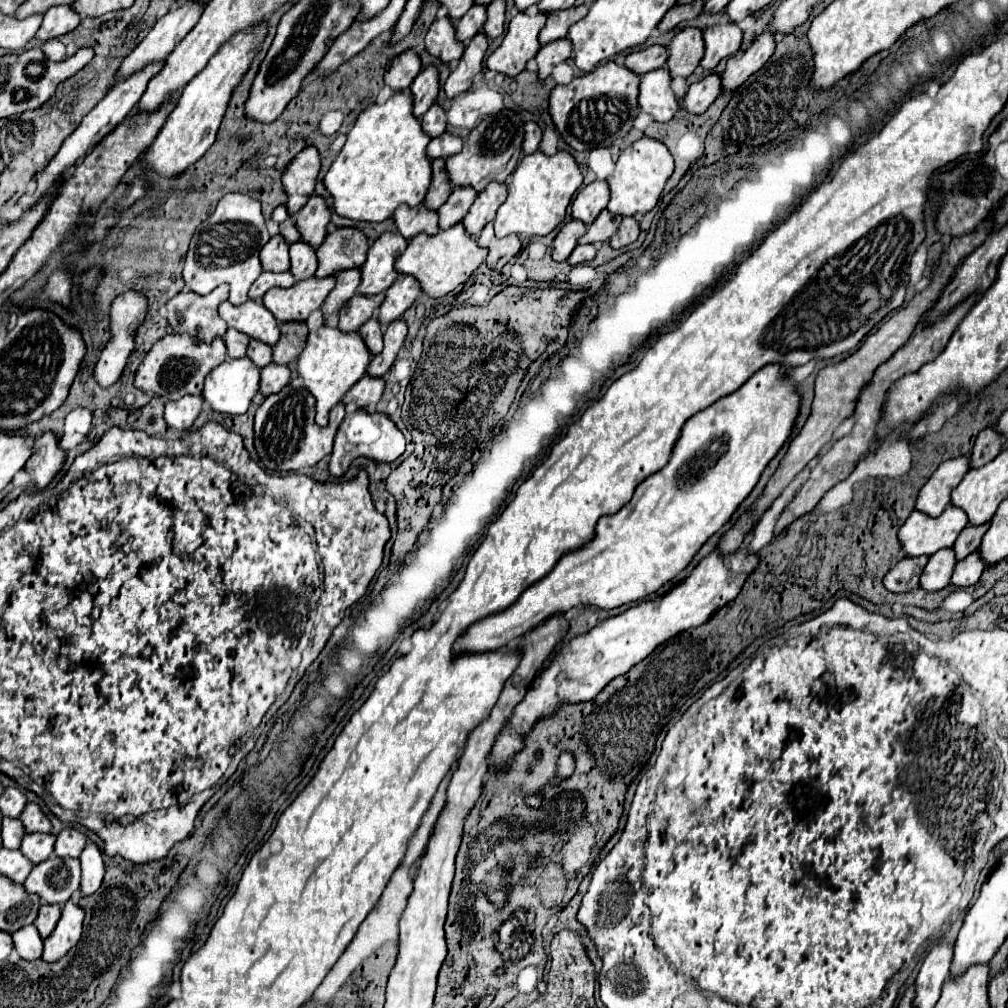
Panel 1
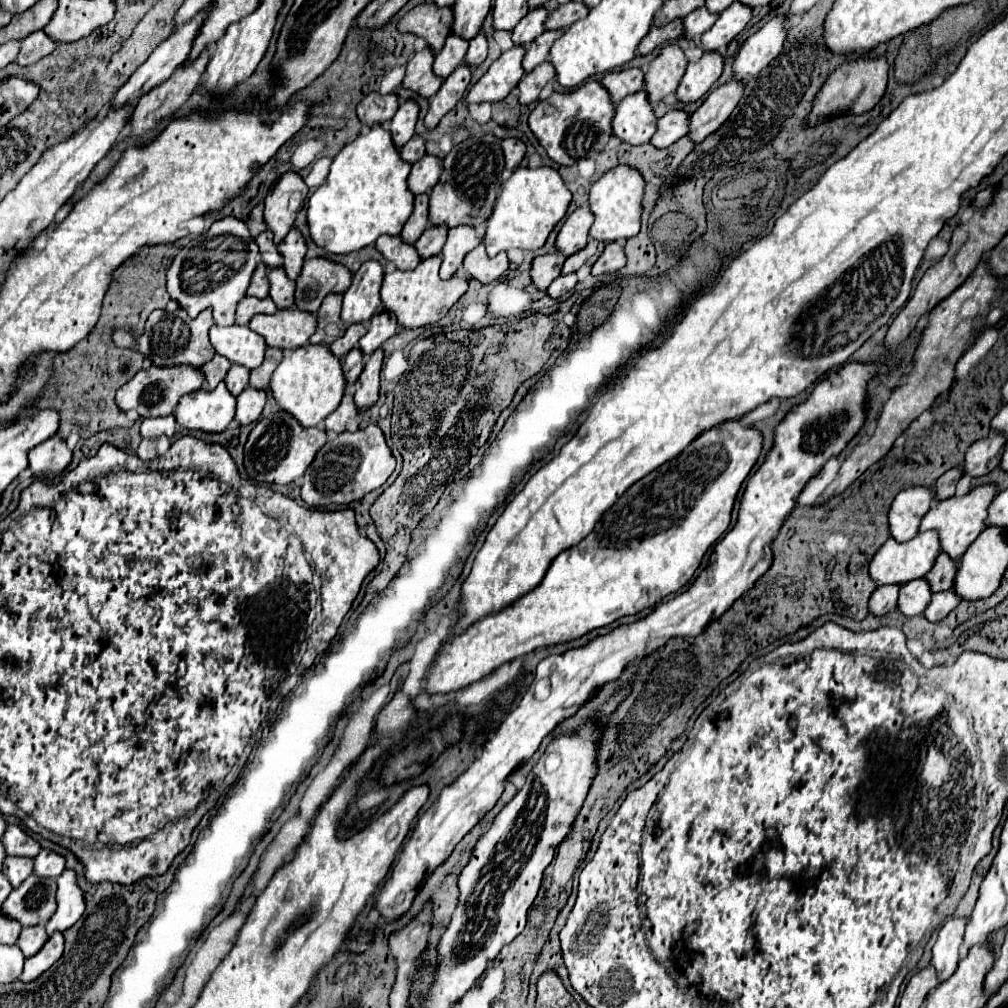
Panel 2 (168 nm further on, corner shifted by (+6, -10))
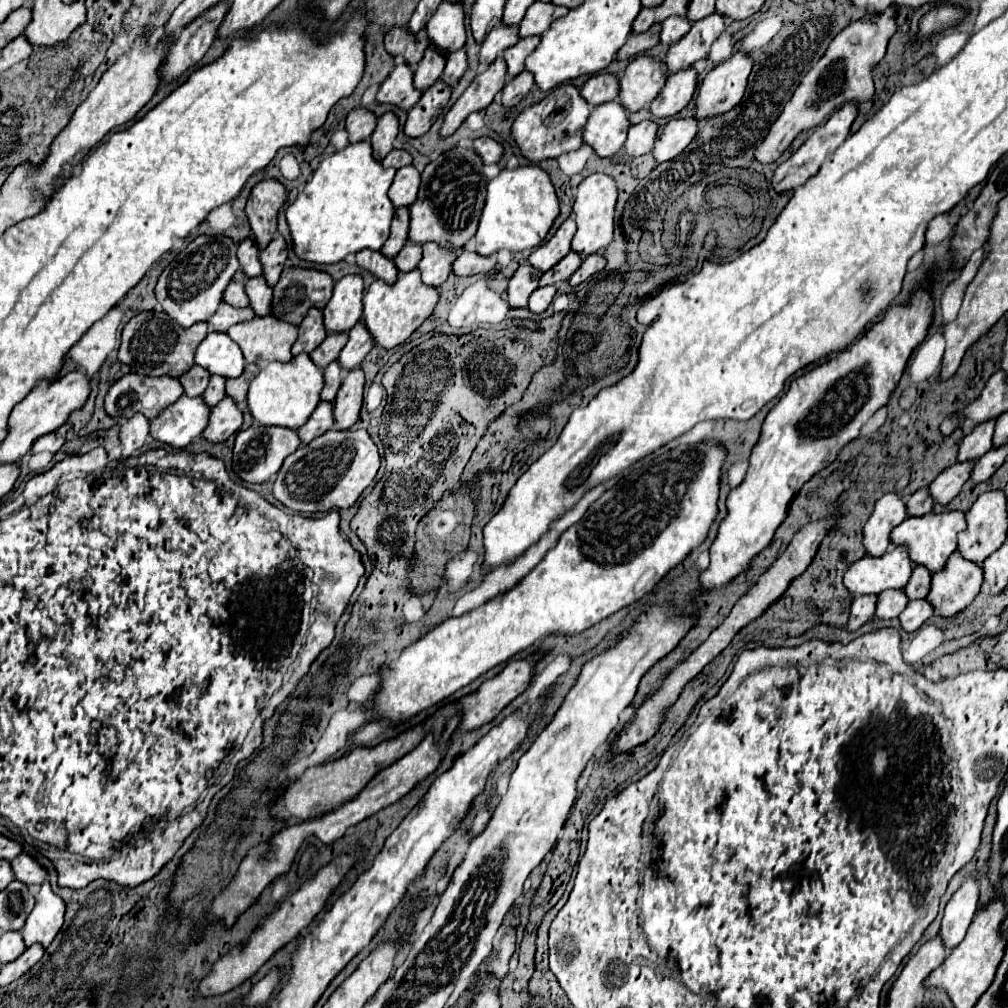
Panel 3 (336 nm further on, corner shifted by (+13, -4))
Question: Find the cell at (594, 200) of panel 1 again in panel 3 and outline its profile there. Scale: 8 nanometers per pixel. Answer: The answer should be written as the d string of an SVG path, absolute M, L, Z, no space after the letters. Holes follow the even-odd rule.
M566 218L562 222L562 226L556 230L556 234L540 244L532 254L530 254L530 264L542 272L546 272L548 268L552 268L554 264L558 264L568 252L570 252L570 242L572 236L576 234L576 222L570 218Z

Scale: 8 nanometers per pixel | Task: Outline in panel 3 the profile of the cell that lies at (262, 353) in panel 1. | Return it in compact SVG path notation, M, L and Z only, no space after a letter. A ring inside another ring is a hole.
M212 376L212 378L210 378L210 384L208 384L206 392L204 392L204 400L206 400L206 404L216 406L216 404L224 398L224 392L226 392L224 386L226 386L224 376Z

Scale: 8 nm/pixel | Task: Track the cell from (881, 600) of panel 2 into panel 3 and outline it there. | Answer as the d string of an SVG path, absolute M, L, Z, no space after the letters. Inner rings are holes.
M856 596L850 608L848 630L858 630L866 620L870 620L876 612L876 598L878 596Z

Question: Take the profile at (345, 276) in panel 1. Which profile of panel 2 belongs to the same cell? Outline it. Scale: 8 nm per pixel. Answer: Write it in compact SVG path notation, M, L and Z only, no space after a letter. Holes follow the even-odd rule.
M331 294L323 300L319 312L317 312L317 330L315 334L309 338L309 344L331 344L337 338L341 338L347 330L347 326L343 326L341 318L339 318L339 310L341 310L341 294Z

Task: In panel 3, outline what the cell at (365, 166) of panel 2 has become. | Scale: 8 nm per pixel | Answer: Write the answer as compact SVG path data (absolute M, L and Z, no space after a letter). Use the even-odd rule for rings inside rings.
M368 140L348 144L344 150L324 158L286 210L296 254L302 260L332 264L344 260L350 252L364 248L380 250L394 216L394 206L388 200L394 174L394 168L382 168L382 162L372 156L372 144Z

